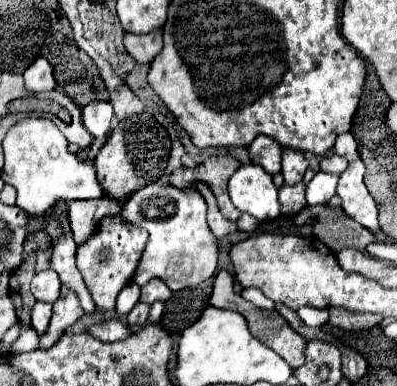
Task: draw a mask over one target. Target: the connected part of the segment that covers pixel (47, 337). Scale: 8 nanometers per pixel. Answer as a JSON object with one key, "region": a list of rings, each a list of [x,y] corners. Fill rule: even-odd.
{"region":[[[63,285],[61,297],[53,303],[53,317],[51,317],[49,329],[39,339],[39,347],[53,347],[57,343],[59,335],[65,333],[65,329],[71,327],[81,315],[83,315],[83,311],[81,311],[81,303],[79,303],[77,295],[73,295],[73,291],[69,291],[69,287]]]}

